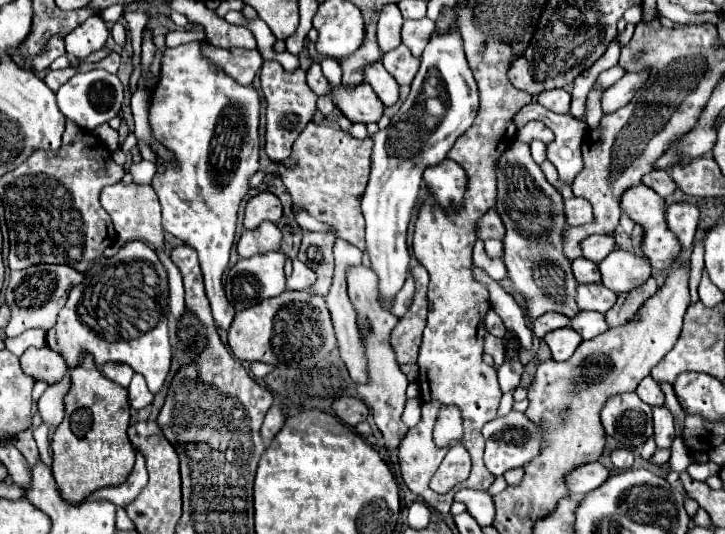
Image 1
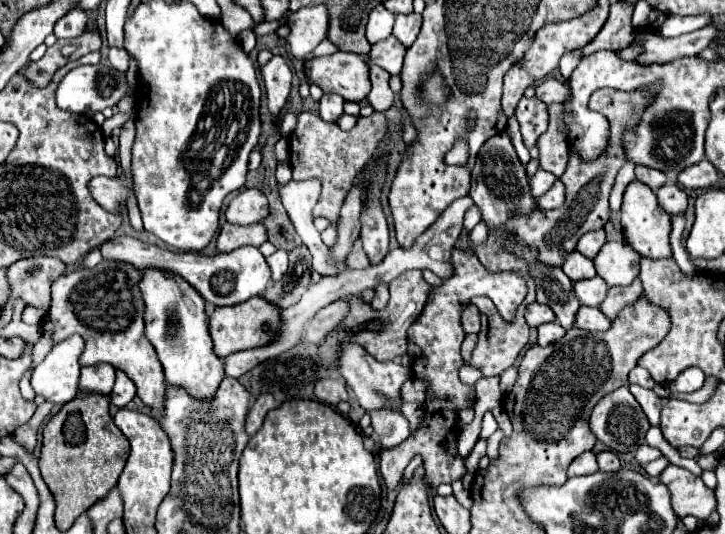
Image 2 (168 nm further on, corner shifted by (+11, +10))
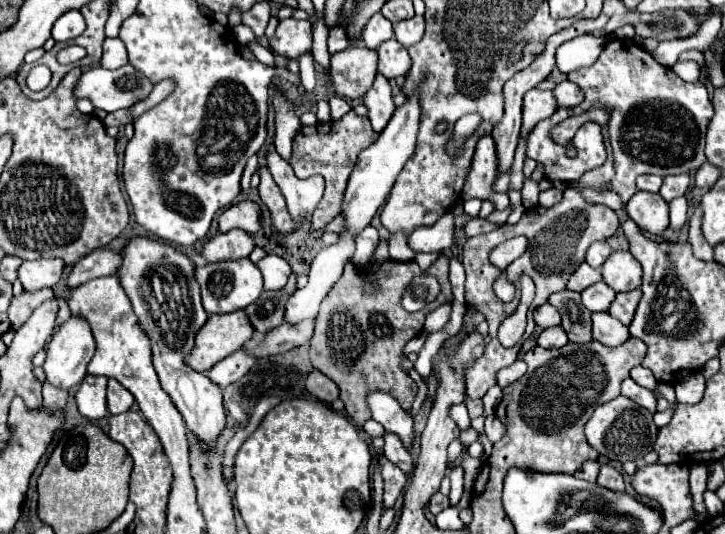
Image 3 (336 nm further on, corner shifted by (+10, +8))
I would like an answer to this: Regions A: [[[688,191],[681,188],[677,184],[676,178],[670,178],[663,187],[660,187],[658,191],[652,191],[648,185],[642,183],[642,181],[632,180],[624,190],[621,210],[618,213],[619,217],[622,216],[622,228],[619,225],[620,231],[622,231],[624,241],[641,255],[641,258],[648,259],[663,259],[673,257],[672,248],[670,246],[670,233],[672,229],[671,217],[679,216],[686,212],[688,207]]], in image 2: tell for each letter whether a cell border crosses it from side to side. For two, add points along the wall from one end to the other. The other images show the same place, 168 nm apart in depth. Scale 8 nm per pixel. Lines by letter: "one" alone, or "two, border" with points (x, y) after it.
A: two, border (655, 191), (657, 203), (670, 217)

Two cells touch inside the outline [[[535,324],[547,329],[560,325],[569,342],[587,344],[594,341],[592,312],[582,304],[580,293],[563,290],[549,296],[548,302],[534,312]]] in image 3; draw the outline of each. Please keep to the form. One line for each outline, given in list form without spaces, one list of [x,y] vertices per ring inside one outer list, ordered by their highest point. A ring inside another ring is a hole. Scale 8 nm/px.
[[[563,290],[549,296],[548,302],[561,314],[561,326],[569,342],[587,344],[594,341],[592,335],[592,312],[582,304],[580,293]]]
[[[545,302],[545,304],[537,307],[534,312],[534,318],[535,324],[542,327],[543,330],[549,327],[555,327],[556,325],[561,326],[562,323],[559,310],[549,302]]]

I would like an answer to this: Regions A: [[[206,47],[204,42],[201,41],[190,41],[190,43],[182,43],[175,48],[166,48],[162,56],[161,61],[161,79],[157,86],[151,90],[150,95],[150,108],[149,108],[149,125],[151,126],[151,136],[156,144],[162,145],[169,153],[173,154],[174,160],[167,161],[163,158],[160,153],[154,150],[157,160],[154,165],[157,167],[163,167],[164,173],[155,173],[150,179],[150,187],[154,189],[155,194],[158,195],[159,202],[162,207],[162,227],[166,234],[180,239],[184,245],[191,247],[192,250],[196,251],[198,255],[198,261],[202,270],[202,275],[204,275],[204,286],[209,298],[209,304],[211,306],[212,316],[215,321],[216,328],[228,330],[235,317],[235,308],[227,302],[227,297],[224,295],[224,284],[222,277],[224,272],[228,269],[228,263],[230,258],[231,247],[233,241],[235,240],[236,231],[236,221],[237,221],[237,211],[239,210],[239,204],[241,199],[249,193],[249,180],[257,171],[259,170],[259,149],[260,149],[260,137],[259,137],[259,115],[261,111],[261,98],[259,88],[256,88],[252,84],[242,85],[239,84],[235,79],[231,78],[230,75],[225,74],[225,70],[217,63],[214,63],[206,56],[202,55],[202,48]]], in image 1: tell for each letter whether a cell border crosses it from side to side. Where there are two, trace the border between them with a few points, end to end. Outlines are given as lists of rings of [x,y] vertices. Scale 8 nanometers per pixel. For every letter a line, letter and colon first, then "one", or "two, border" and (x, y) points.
A: one

